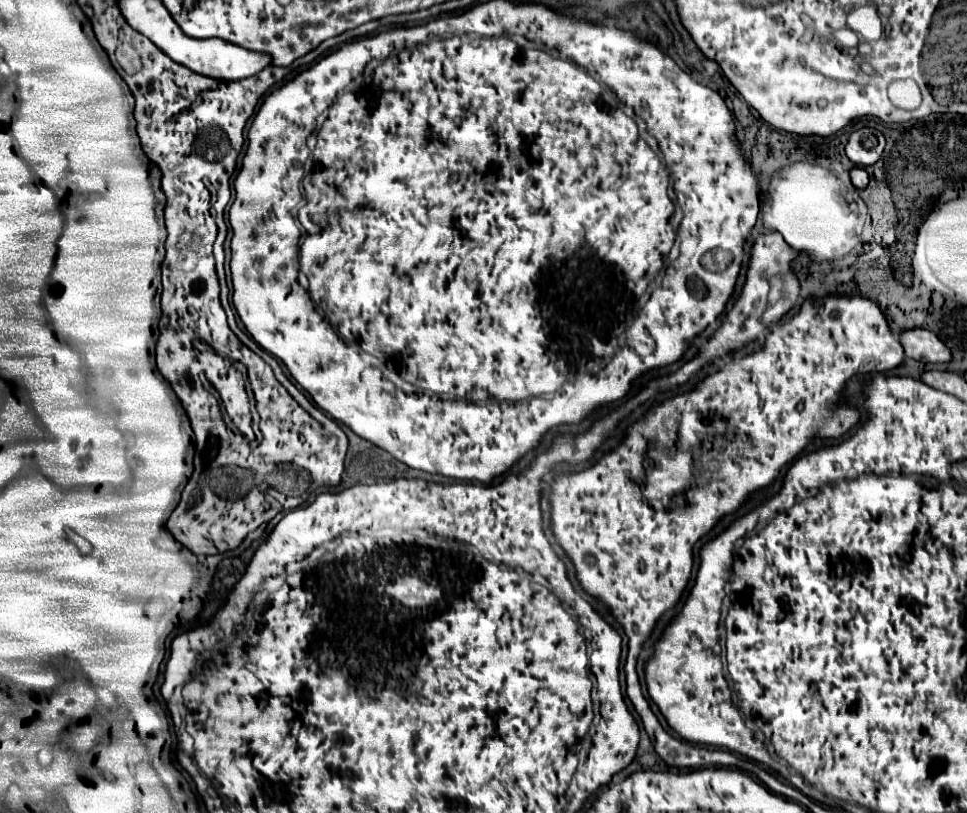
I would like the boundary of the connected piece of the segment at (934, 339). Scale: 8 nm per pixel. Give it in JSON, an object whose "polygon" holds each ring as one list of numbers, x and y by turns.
{"polygon":[[907,329,901,331,899,341,905,349,905,357,917,359,923,363,945,363,951,359,949,349,941,339,927,329]]}

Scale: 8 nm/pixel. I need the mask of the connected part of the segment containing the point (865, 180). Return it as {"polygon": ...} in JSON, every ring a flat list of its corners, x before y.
{"polygon":[[853,167,853,169,851,169,851,183,853,183,853,187,857,187,857,189,865,189,865,187,869,185,869,175,867,175,867,171,861,169,861,167]]}

